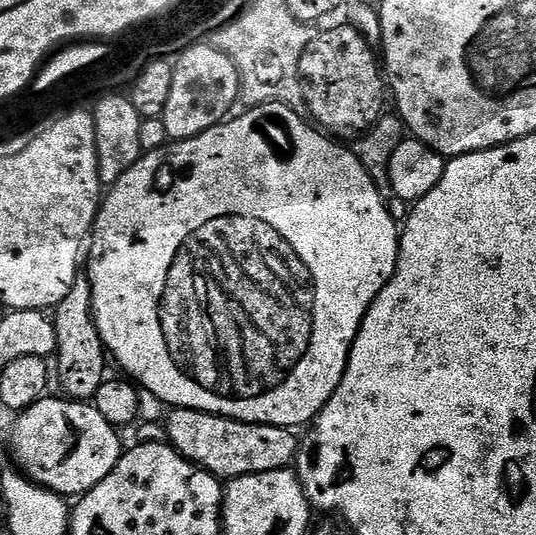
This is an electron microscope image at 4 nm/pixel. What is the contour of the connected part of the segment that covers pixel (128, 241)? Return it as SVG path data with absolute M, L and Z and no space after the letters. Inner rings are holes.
M265 102L251 109L244 109L242 113L243 115L240 118L232 117L230 120L224 120L218 126L209 128L197 136L172 141L164 146L162 150L146 151L135 161L133 168L125 171L115 181L114 186L106 191L99 212L95 216L94 227L89 235L90 246L92 245L91 255L88 258L86 255L85 258L85 276L91 281L91 311L95 314L99 339L102 340L108 355L114 361L116 358L132 374L130 377L144 391L147 389L153 397L168 402L168 407L200 410L206 414L220 414L223 418L235 418L238 422L260 422L263 426L296 428L295 426L304 425L303 427L306 427L308 424L314 423L315 419L319 417L319 413L323 411L325 404L333 396L337 384L343 379L351 345L355 342L359 326L363 322L364 316L367 315L367 309L370 308L375 297L383 291L385 284L389 284L389 280L395 274L395 269L399 263L399 236L401 230L397 225L396 218L387 210L385 199L377 192L373 180L369 178L369 173L362 167L358 156L355 155L354 149L347 147L346 150L343 147L346 145L340 144L334 137L328 136L322 129L316 128L303 114L298 114L284 103Z

